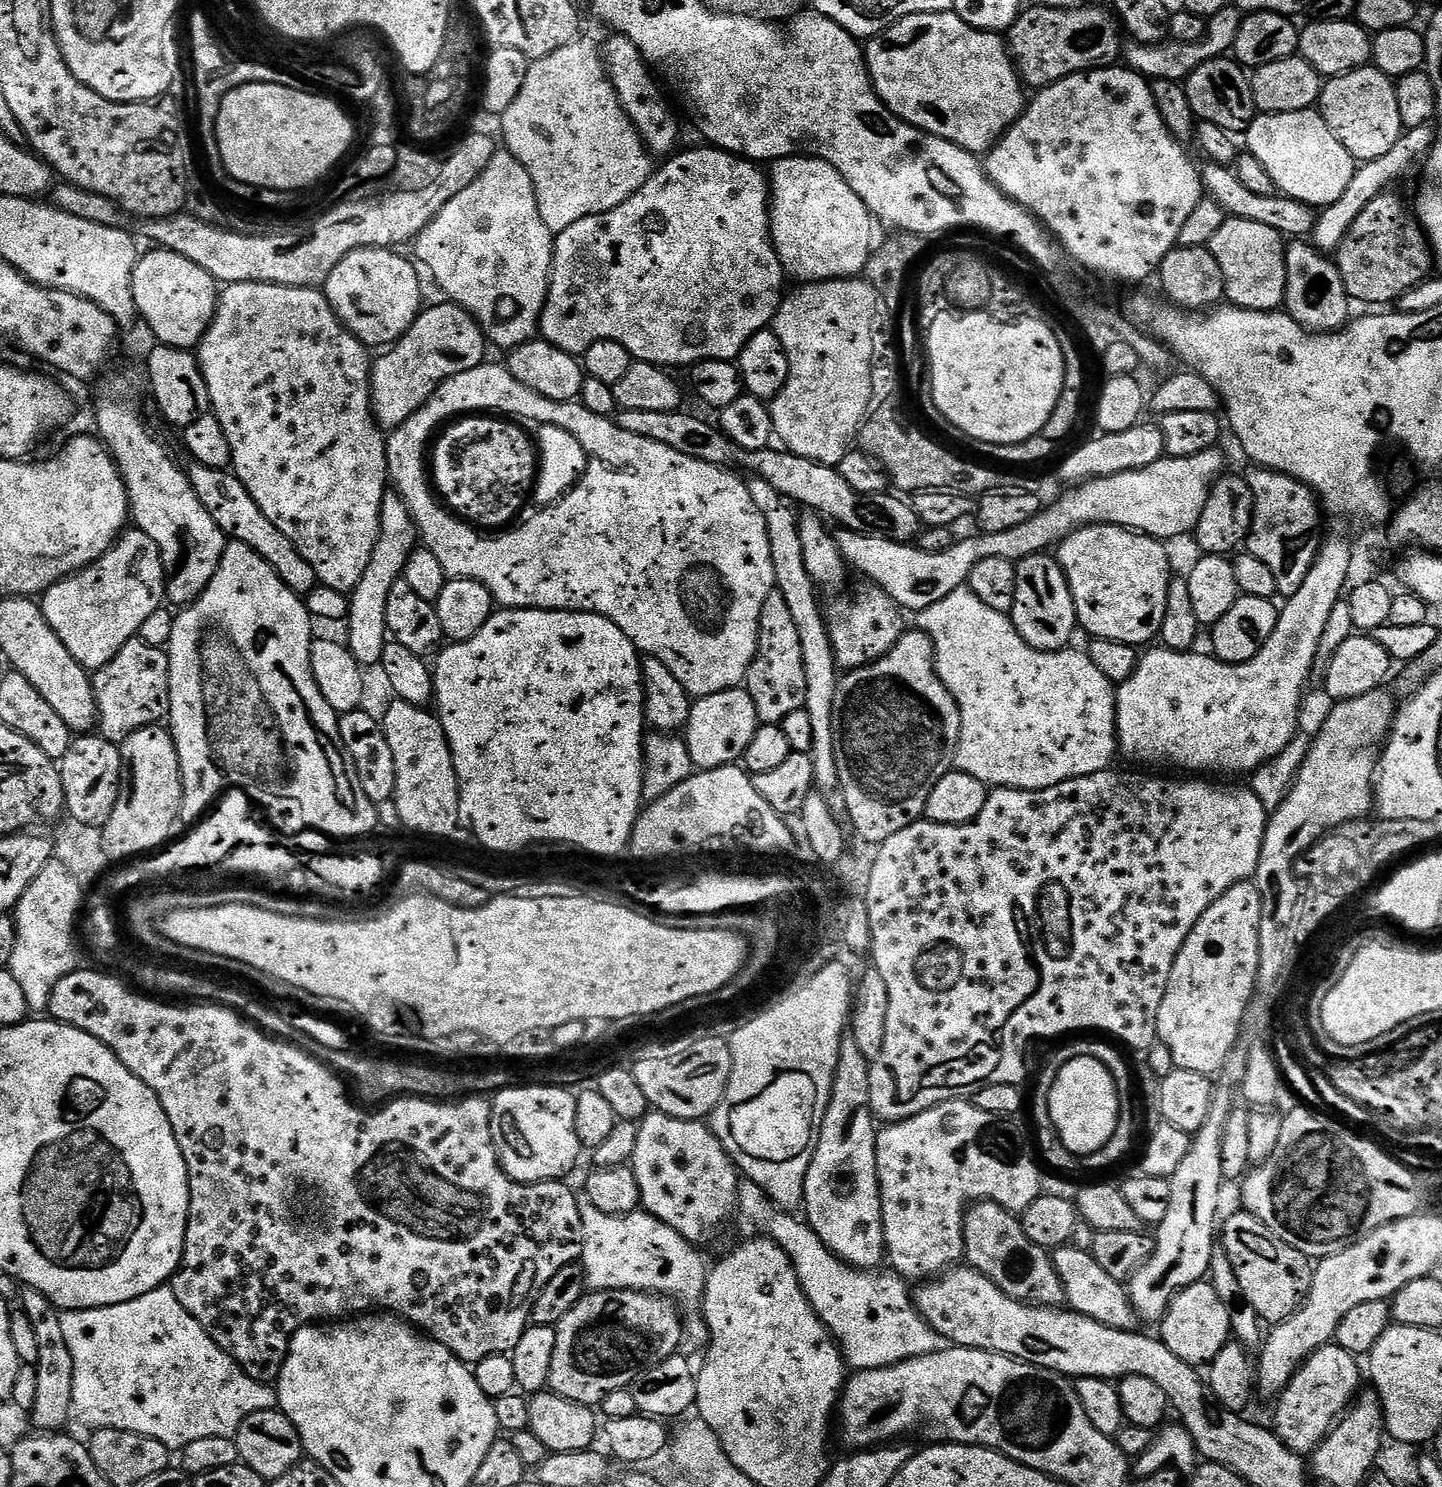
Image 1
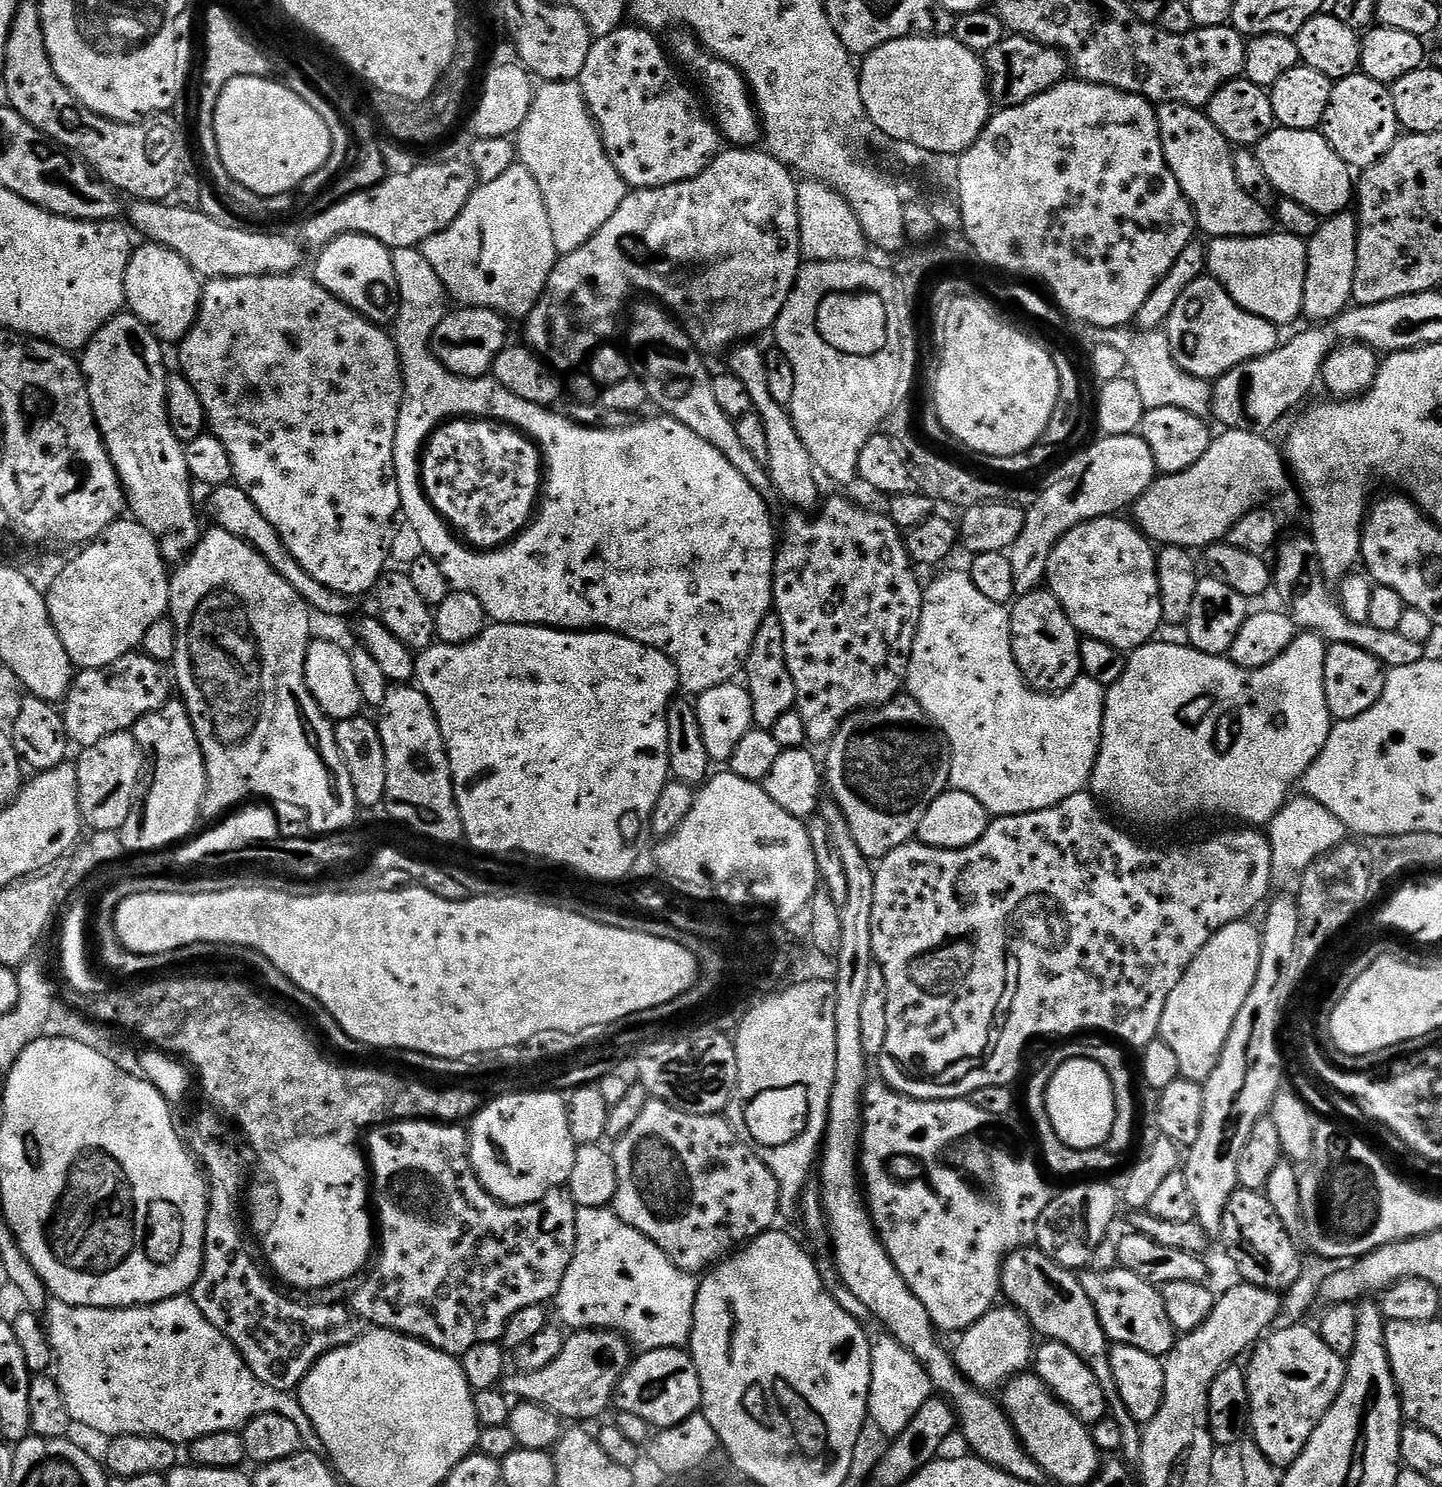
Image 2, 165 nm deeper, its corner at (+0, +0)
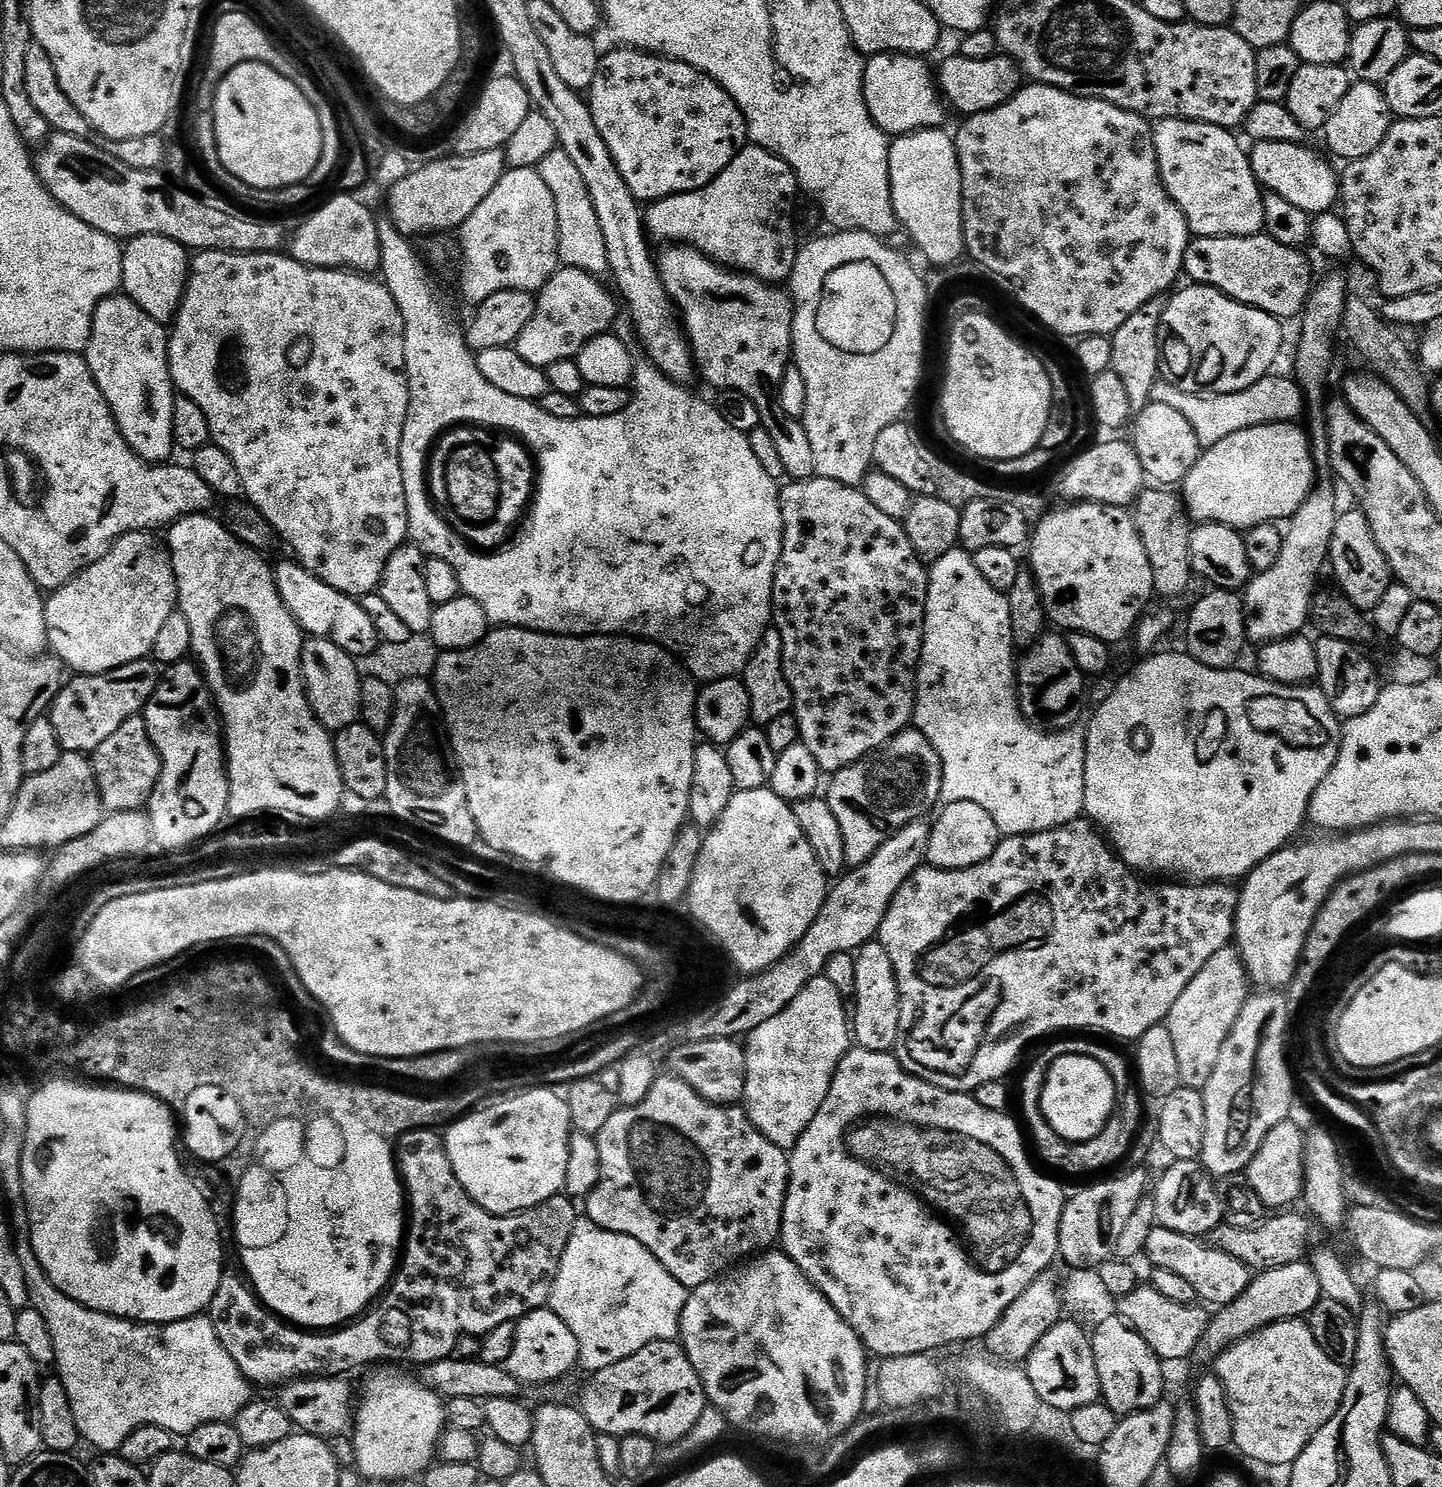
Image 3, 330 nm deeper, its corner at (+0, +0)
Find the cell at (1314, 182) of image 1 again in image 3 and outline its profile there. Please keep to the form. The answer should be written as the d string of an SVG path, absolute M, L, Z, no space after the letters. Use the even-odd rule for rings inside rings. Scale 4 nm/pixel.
M1284 141L1253 143L1250 148L1253 174L1261 189L1286 198L1286 202L1294 202L1298 210L1309 214L1331 213L1337 207L1340 194L1338 172L1318 153L1306 147L1303 143L1290 144Z

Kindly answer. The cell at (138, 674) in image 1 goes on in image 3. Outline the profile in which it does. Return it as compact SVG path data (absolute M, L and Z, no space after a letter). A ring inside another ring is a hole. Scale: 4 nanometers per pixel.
M148 658L130 662L106 674L73 675L61 687L50 709L54 734L58 734L61 749L81 754L95 752L98 746L102 746L102 742L106 742L106 738L110 738L110 734L114 734L114 730L118 730L118 726L122 726L122 722L143 713L149 698L154 694L157 679L157 665Z

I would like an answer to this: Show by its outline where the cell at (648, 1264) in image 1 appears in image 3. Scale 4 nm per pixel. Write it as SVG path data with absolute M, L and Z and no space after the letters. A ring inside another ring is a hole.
M580 1218L577 1219L570 1234L570 1242L562 1254L547 1307L558 1314L558 1318L562 1318L566 1326L570 1326L574 1338L578 1338L579 1367L584 1367L585 1373L591 1374L638 1354L638 1350L642 1350L650 1342L676 1340L689 1295L689 1289L684 1288L682 1282L678 1282L678 1278L674 1278L674 1274L670 1274L670 1270L666 1270L666 1266L658 1262L656 1255L642 1246L642 1242L638 1242L638 1238L611 1232L600 1228L593 1220Z

